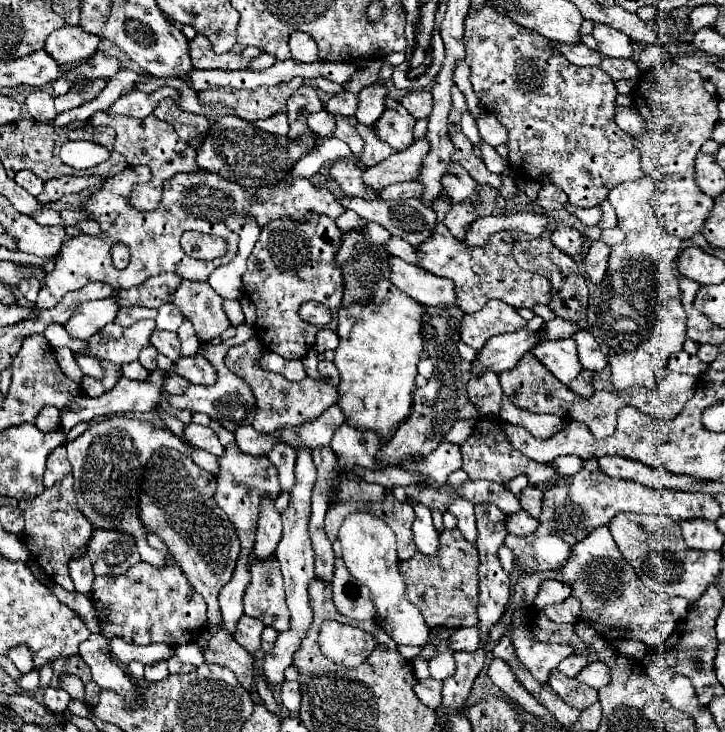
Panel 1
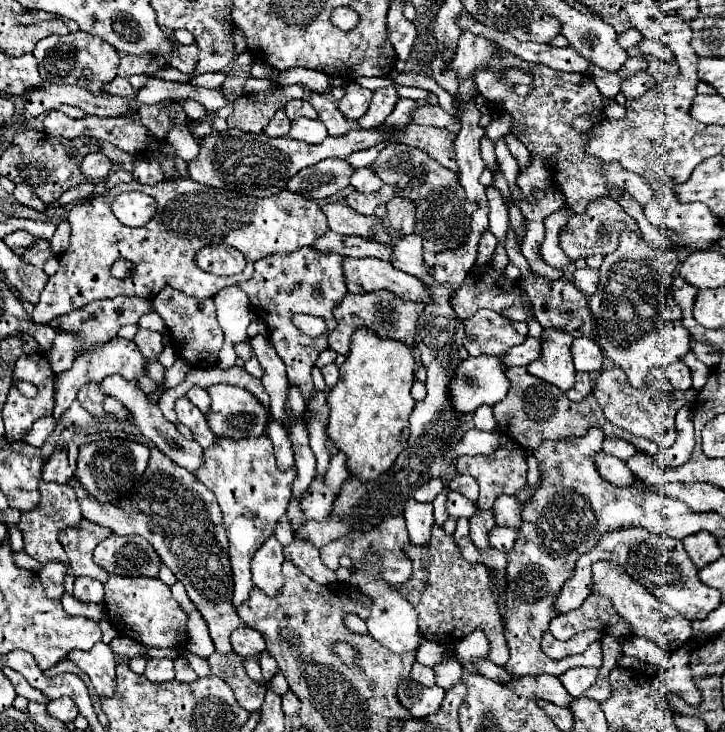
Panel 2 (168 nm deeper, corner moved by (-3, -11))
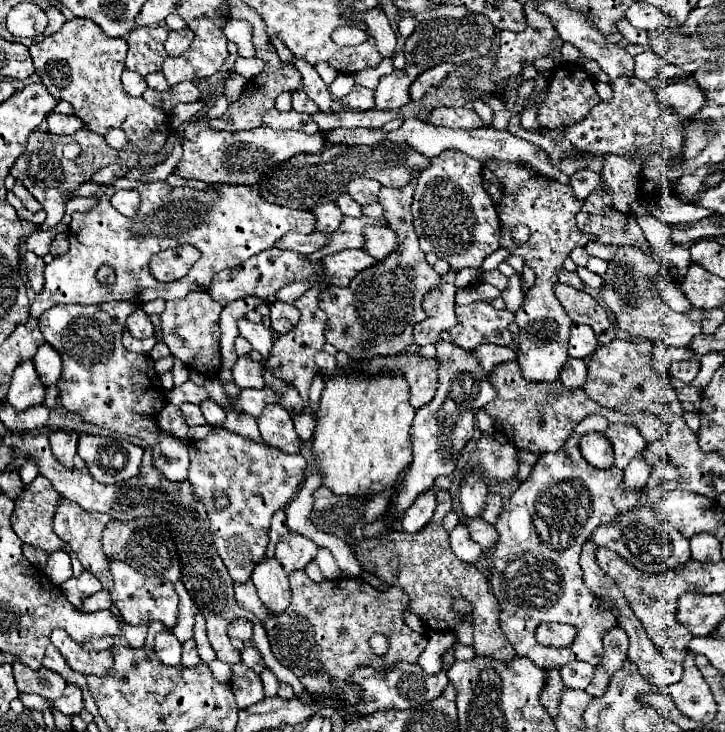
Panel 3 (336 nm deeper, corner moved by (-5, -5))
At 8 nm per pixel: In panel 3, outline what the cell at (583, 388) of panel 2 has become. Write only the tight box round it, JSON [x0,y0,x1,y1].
[560,359,586,389]

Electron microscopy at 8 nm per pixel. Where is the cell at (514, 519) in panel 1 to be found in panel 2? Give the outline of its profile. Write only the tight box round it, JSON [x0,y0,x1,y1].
[488,527,518,553]

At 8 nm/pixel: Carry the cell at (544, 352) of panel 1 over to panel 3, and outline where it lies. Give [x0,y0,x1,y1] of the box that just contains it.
[482,161,592,381]

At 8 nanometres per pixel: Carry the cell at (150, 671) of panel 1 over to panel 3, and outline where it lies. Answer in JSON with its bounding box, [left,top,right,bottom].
[156,629,182,665]

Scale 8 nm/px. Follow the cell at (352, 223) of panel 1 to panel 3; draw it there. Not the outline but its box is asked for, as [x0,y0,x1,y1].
[274,233,328,255]

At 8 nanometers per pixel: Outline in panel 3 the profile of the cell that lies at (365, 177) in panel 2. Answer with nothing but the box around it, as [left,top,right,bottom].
[348,179,380,205]

